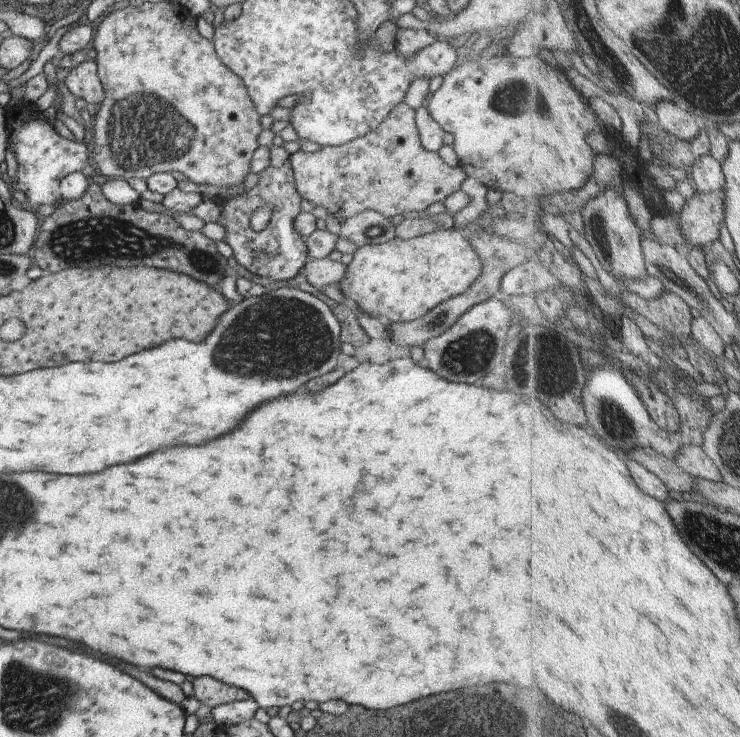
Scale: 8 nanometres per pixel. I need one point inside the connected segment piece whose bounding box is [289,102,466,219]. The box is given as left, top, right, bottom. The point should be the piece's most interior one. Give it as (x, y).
(387, 170)

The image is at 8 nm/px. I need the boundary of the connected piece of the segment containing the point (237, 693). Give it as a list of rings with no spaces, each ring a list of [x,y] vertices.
[[[195,678],[192,684],[192,696],[195,697],[201,704],[210,707],[216,707],[225,703],[234,703],[235,701],[242,701],[250,696],[247,692],[239,690],[239,688],[231,688],[225,686],[213,678]]]

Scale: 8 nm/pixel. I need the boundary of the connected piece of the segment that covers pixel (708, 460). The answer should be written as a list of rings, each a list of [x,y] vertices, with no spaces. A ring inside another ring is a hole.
[[[686,445],[680,448],[677,454],[677,464],[686,470],[692,477],[708,481],[723,481],[721,470],[716,462],[705,452],[702,445]]]

